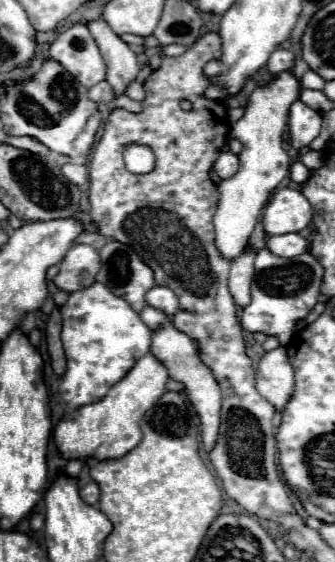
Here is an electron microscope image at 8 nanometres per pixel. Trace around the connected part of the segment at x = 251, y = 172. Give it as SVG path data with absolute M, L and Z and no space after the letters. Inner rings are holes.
M281 71L269 79L267 85L257 87L245 107L245 115L231 125L229 135L243 143L239 155L239 171L235 177L221 181L219 185L219 207L213 217L215 223L215 243L217 249L227 259L235 259L249 243L253 227L259 219L261 209L269 201L271 193L289 175L291 159L285 153L283 133L287 129L287 115L293 101L299 99L301 85L291 71Z

